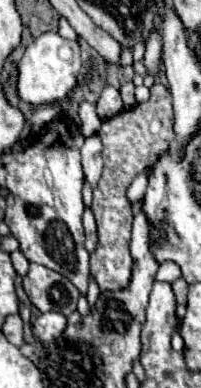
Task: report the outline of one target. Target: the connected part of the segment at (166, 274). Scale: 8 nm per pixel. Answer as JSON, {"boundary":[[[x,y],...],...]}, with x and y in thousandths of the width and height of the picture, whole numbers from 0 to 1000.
{"boundary":[[[811,675],[771,722],[801,722],[801,727],[861,727],[881,711],[900,711],[900,696],[891,686],[871,686],[871,675]]]}

